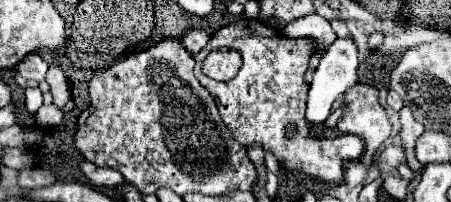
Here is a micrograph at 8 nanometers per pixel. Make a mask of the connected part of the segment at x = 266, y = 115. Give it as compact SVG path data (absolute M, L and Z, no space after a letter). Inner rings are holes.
M242 18L236 24L220 28L204 50L200 50L194 66L194 74L200 84L212 94L218 104L222 122L232 132L234 140L242 146L260 142L266 152L274 152L278 162L292 174L306 174L320 178L324 182L344 180L344 162L358 160L364 152L364 142L356 136L338 138L314 138L304 120L308 86L304 82L304 72L312 56L312 42L308 38L286 38L278 30L262 24L260 20ZM216 48L234 48L244 56L244 66L236 78L228 82L218 82L202 74L204 58Z

